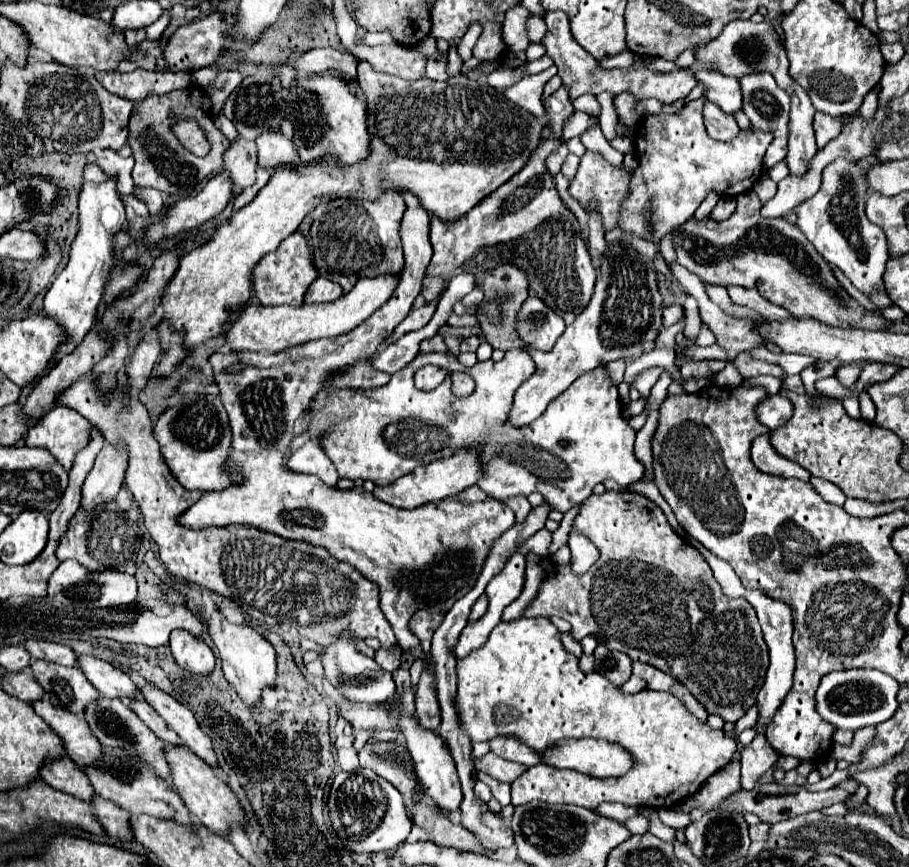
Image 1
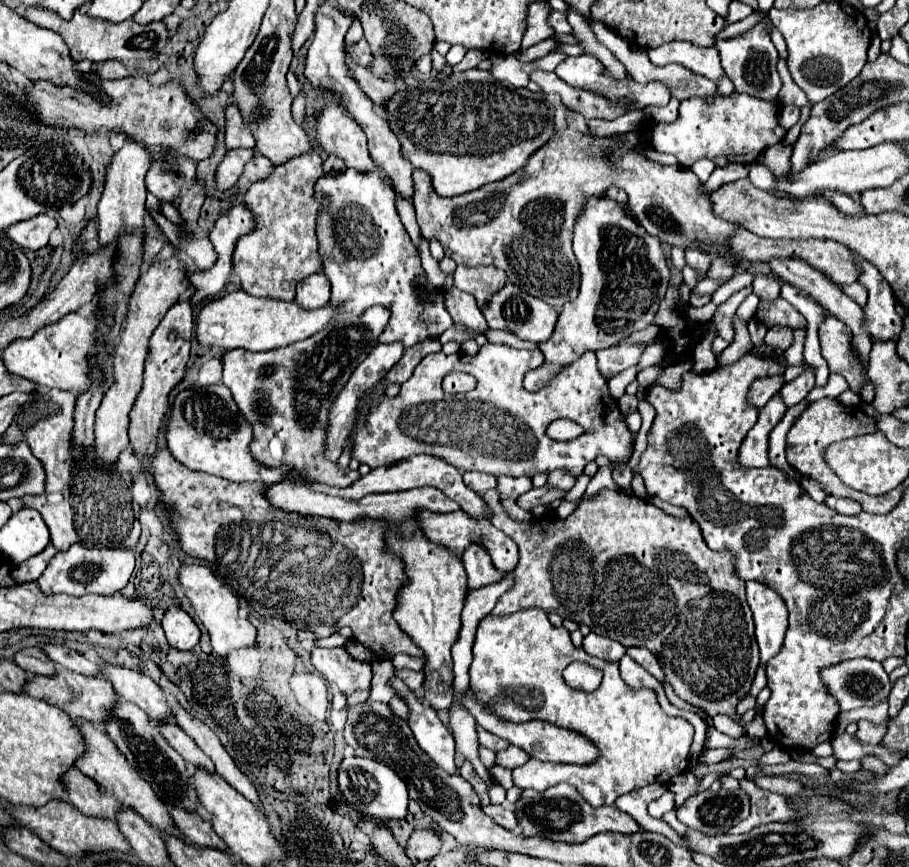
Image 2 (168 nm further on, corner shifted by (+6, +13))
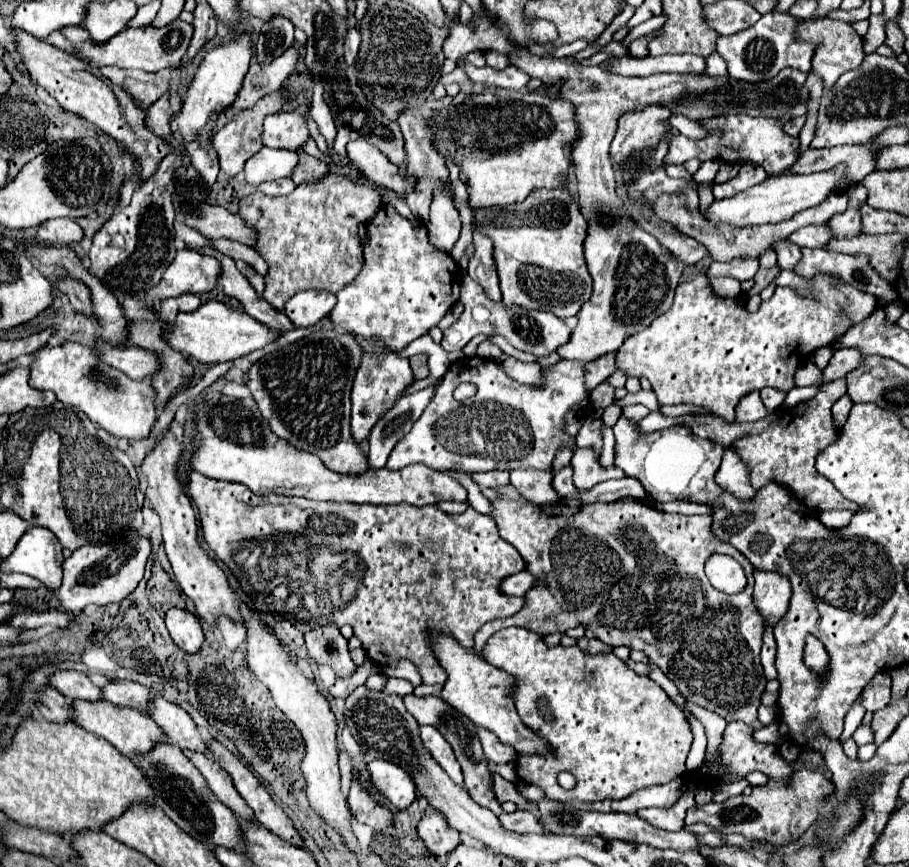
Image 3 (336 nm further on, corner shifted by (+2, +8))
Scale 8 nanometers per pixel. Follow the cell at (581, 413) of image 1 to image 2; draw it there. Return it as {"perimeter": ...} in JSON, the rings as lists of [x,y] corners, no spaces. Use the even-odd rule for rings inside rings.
{"perimeter":[[[488,343],[480,347],[480,351],[470,357],[464,353],[456,355],[444,355],[444,353],[432,353],[426,355],[414,369],[412,377],[400,385],[400,393],[396,397],[388,397],[384,393],[378,393],[376,389],[370,389],[366,397],[370,397],[370,403],[366,403],[366,397],[358,403],[356,423],[350,431],[352,441],[352,459],[358,459],[360,463],[366,463],[368,467],[382,467],[392,465],[396,461],[408,459],[418,453],[442,457],[448,463],[452,463],[460,471],[480,471],[480,473],[492,473],[494,477],[510,475],[510,477],[532,477],[536,473],[550,473],[554,469],[562,469],[572,473],[576,479],[582,475],[584,467],[594,461],[598,455],[608,457],[616,465],[626,465],[628,457],[632,453],[632,431],[628,429],[616,399],[610,395],[608,379],[600,373],[596,365],[596,353],[586,351],[578,361],[562,369],[552,383],[548,383],[540,391],[526,391],[522,387],[524,373],[530,369],[536,369],[542,363],[542,353],[538,349],[514,349],[508,345],[494,345]],[[448,371],[466,371],[478,379],[478,385],[474,391],[462,393],[462,395],[450,395],[442,391],[442,377]],[[366,405],[368,415],[362,413],[362,407]],[[554,419],[572,419],[584,427],[584,433],[568,443],[556,443],[546,437],[546,427]]]}

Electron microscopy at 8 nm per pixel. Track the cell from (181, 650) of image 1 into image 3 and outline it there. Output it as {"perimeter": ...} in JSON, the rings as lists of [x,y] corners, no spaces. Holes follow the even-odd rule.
{"perimeter":[[[170,608],[166,612],[166,628],[172,636],[172,640],[188,654],[194,654],[200,650],[202,642],[204,642],[204,634],[202,634],[202,626],[200,620],[196,618],[196,614],[182,610],[182,608]]]}

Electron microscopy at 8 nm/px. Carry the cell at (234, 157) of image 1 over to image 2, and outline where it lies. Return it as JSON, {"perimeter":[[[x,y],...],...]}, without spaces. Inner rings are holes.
{"perimeter":[[[254,153],[254,157],[244,165],[244,177],[248,181],[258,181],[260,177],[264,177],[264,173],[268,173],[268,169],[272,169],[272,161],[268,161],[268,157],[264,157],[262,153]]]}

